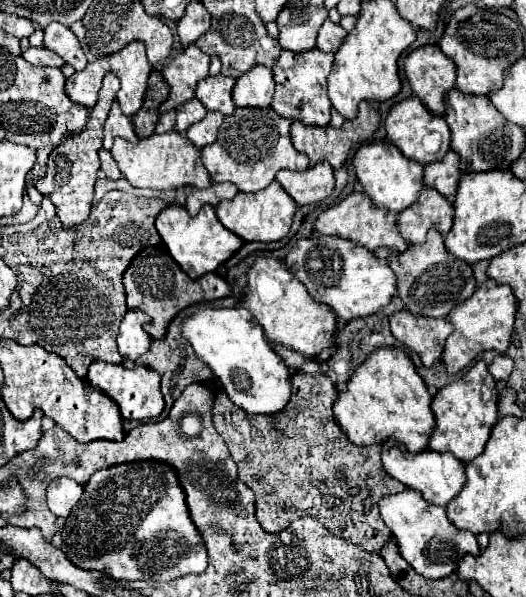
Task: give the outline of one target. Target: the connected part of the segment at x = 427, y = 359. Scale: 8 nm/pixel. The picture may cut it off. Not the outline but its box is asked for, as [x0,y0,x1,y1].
[389,309,453,367]

